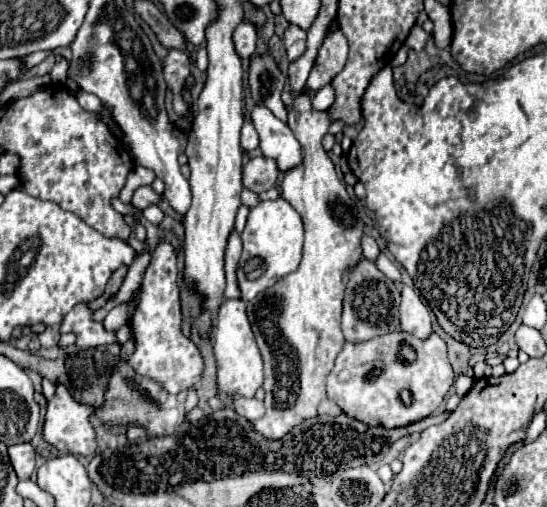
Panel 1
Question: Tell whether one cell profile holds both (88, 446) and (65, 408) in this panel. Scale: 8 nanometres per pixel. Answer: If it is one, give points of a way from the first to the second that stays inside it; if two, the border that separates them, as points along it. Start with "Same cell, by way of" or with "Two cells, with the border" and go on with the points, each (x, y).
Same cell, by way of (86, 446)

